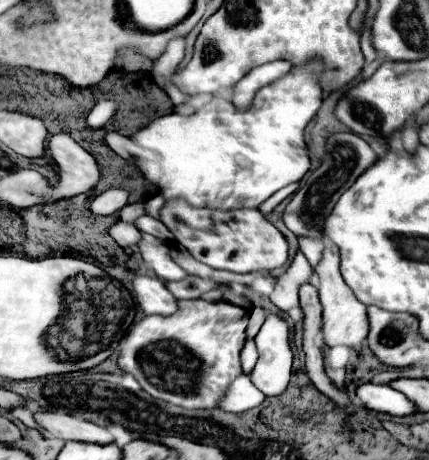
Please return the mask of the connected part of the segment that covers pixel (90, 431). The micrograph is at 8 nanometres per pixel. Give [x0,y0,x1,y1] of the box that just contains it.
[34,410,114,444]

